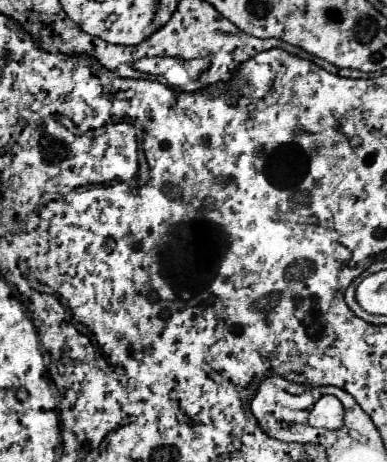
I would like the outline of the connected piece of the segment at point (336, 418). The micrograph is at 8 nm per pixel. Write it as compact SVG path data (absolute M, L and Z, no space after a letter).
M321 396L315 402L315 406L311 408L309 424L315 426L315 428L335 430L335 428L343 428L343 416L345 416L345 408L343 408L339 398Z

